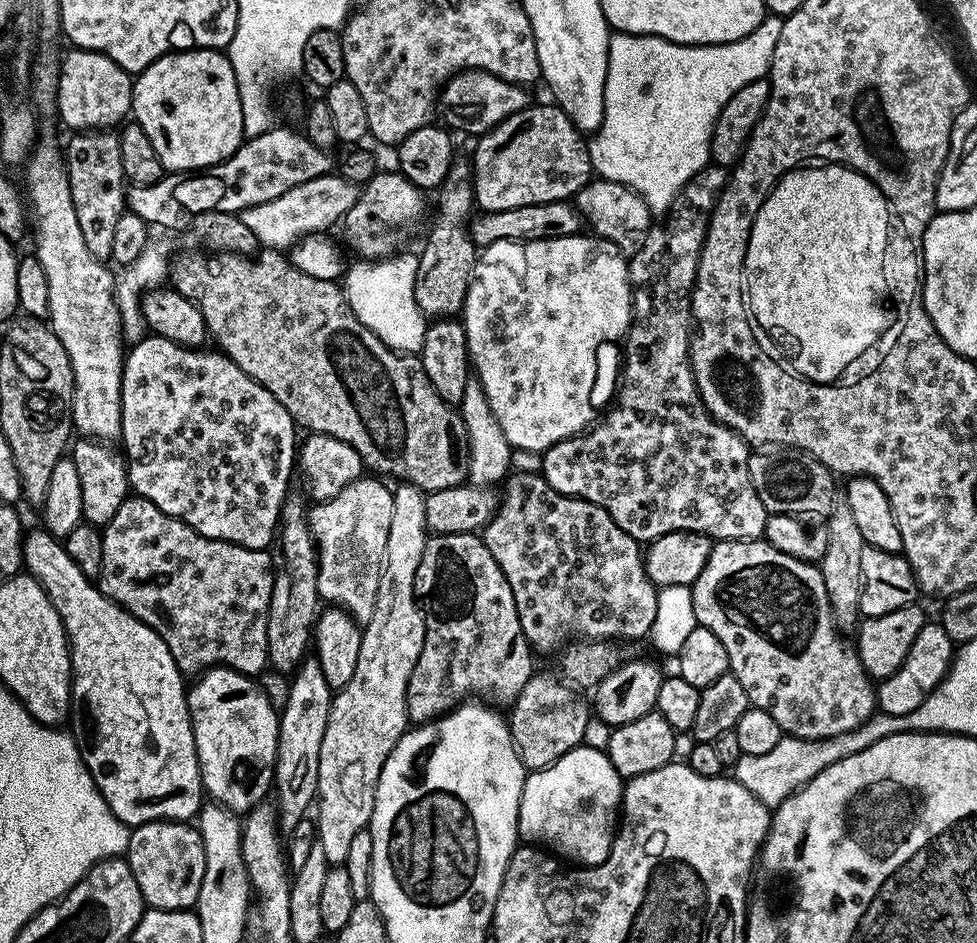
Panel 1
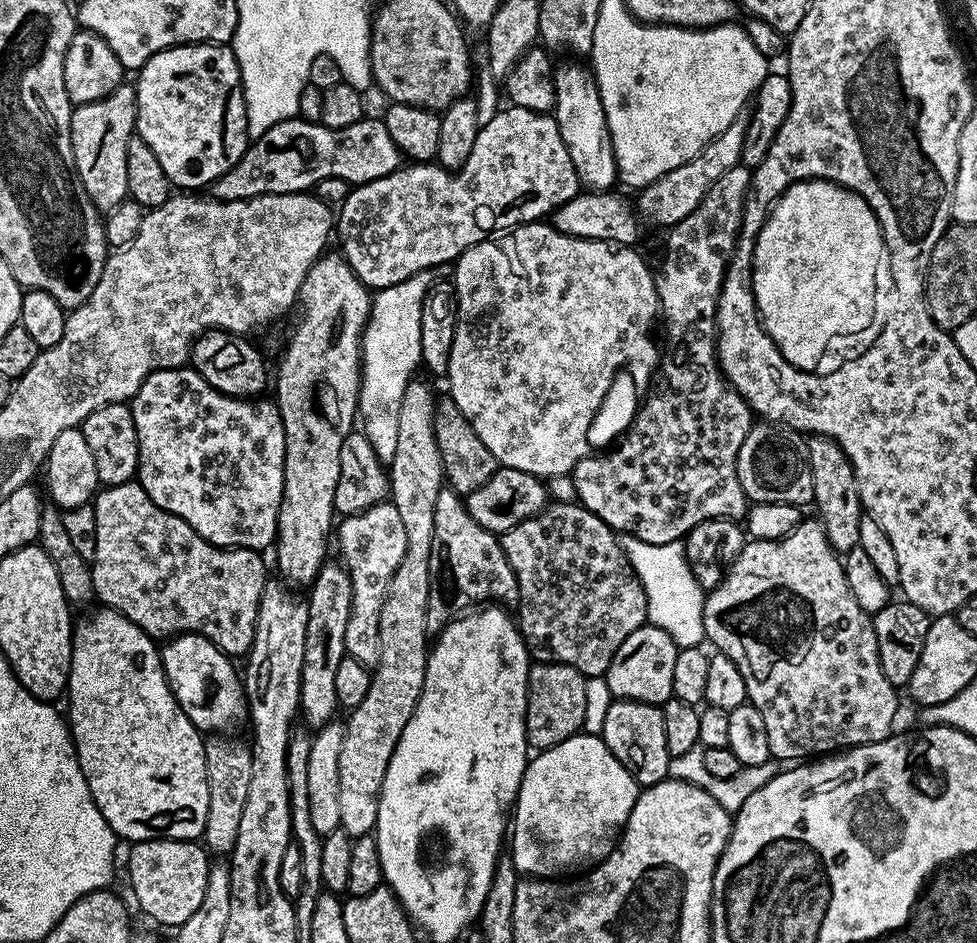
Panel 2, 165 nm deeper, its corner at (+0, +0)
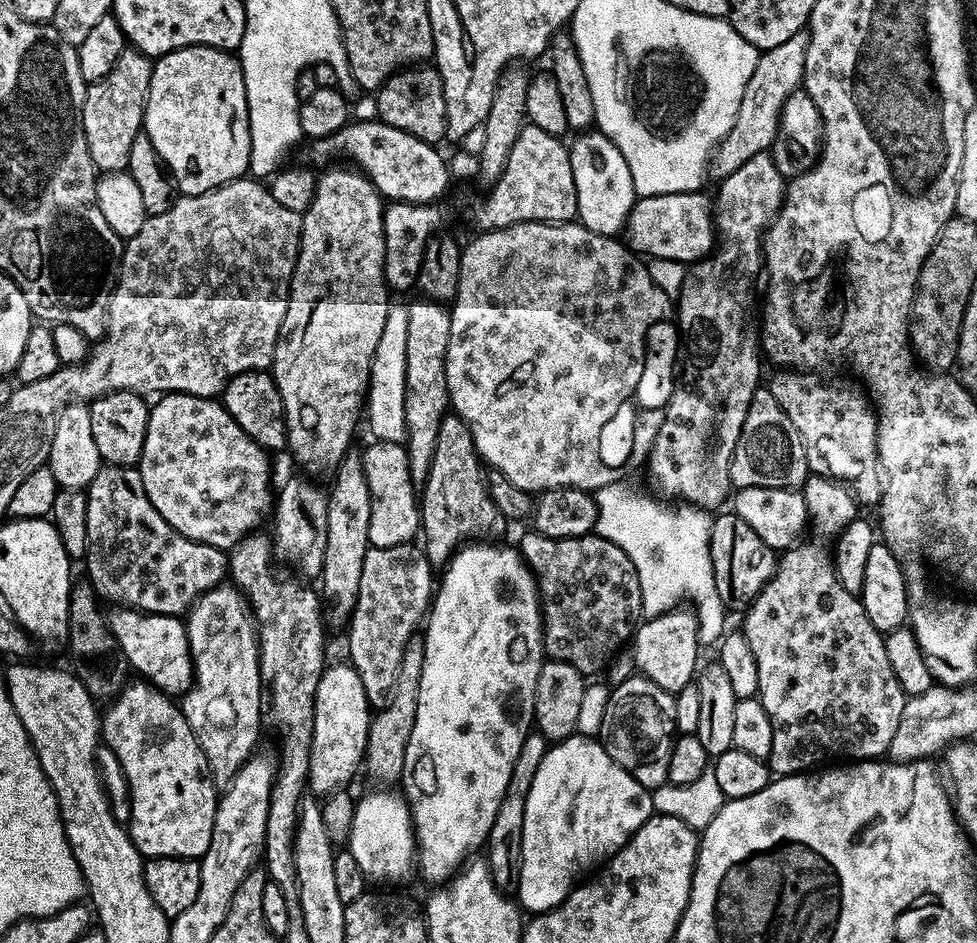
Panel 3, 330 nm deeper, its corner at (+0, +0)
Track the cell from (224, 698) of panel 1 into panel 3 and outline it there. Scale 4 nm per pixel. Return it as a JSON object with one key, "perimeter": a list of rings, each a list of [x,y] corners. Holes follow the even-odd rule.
{"perimeter":[[[117,607],[108,616],[114,638],[137,677],[173,698],[183,697],[194,683],[192,651],[185,621],[179,616],[159,616],[153,612],[137,612],[134,608]]]}

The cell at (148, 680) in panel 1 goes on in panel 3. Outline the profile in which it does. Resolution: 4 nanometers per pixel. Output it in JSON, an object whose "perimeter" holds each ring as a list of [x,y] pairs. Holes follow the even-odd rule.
{"perimeter":[[[136,678],[125,684],[124,689],[105,708],[108,709],[105,712],[103,709],[100,720],[102,740],[105,745],[108,743],[109,750],[116,755],[124,771],[128,796],[132,799],[132,821],[127,821],[126,827],[141,856],[180,856],[184,860],[204,856],[214,830],[218,788],[181,705],[167,692],[161,692],[143,679]]]}

